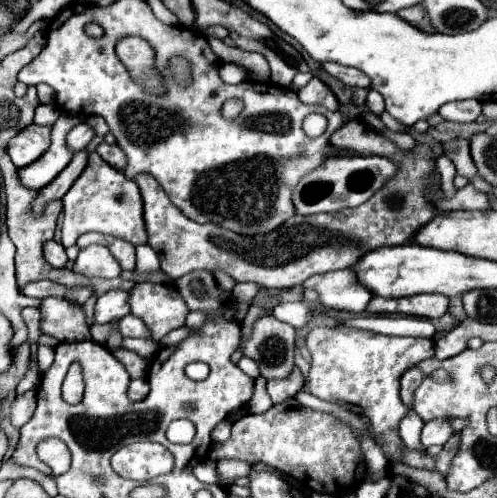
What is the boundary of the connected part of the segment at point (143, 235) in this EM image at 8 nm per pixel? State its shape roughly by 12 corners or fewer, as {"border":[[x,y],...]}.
{"border":[[97,152],[63,196],[61,244],[147,244],[139,186]]}

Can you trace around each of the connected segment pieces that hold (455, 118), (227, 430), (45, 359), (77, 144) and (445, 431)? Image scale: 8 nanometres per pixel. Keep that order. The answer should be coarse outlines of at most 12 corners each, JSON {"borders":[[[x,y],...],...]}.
{"borders":[[[479,100],[447,102],[443,120],[473,122],[481,114]],[[223,420],[211,432],[213,442],[223,442],[231,434],[231,420]],[[39,346],[39,368],[47,372],[53,362],[53,346]],[[81,122],[67,134],[67,148],[73,154],[95,136],[89,124]],[[447,418],[423,426],[421,446],[443,446],[453,434]]]}

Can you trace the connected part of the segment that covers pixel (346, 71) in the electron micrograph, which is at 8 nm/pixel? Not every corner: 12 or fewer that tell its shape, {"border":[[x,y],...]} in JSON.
{"border":[[323,64],[331,76],[347,86],[371,86],[365,72],[341,64]]}

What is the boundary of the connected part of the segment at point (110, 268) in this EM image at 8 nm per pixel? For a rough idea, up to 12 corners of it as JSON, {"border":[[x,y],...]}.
{"border":[[105,246],[79,250],[73,272],[117,278],[121,266]]}

